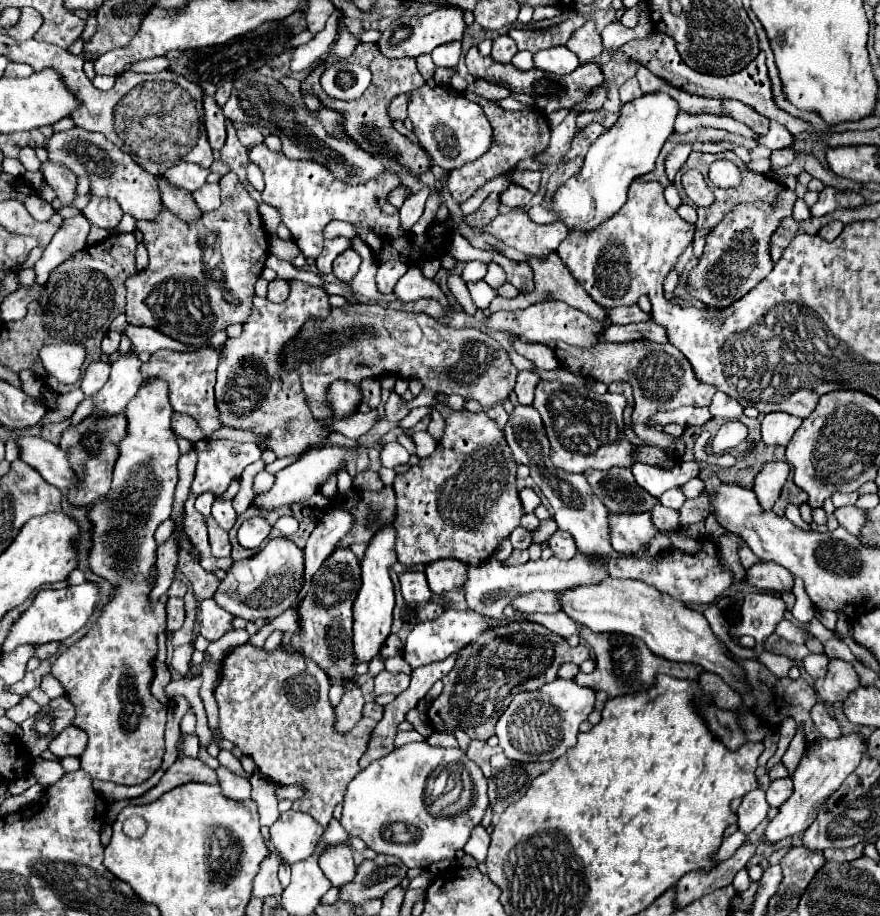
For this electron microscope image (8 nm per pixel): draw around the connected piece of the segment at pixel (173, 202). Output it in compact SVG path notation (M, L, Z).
M161 176L157 178L159 188L161 188L161 196L163 196L163 204L167 206L167 210L171 210L179 220L183 222L193 222L195 218L199 218L199 214L203 214L199 210L199 206L195 204L191 192L183 190L183 188L171 188Z

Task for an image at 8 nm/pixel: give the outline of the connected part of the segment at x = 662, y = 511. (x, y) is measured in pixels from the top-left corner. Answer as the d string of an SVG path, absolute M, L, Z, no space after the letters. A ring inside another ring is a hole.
M655 504L651 510L651 520L653 520L653 526L661 532L669 530L669 528L679 528L679 512L677 510L671 510L671 508L665 508L661 504Z

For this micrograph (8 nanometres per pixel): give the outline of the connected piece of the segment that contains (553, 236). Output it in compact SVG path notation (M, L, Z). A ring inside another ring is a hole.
M521 210L499 214L487 227L487 234L501 240L505 246L521 250L529 258L547 258L557 250L563 238L567 238L563 224L539 226Z

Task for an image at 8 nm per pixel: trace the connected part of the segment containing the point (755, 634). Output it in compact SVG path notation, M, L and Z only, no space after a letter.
M747 594L741 604L741 618L731 626L731 636L751 636L757 645L753 649L758 655L763 651L765 640L773 634L777 622L781 622L785 602L771 594Z

